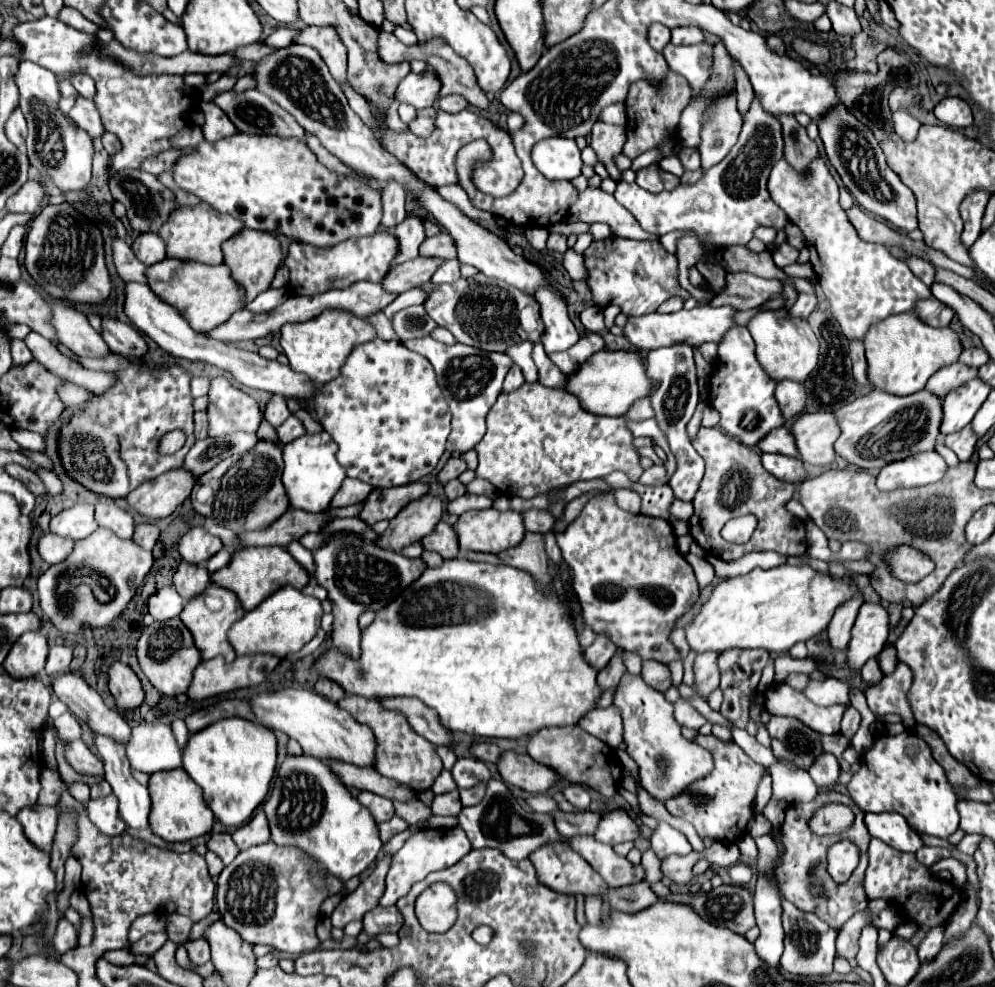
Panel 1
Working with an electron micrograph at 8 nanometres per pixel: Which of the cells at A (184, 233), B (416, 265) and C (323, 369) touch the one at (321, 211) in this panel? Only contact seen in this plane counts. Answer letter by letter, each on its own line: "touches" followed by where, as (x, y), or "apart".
A: touches (223, 212)
B: apart
C: apart

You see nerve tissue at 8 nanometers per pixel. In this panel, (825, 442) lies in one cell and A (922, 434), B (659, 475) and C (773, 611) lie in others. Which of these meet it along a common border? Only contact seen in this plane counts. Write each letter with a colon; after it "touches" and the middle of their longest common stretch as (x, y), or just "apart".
A: touches (839, 435)
B: apart
C: apart

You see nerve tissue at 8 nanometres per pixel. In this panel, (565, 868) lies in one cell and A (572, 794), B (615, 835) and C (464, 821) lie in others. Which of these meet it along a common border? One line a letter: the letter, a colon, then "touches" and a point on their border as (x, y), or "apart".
A: apart
B: apart
C: touches (543, 844)

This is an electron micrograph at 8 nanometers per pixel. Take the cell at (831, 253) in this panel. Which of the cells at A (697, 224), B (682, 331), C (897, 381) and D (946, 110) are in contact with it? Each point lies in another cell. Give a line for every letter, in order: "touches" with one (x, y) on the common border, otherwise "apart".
A: touches (769, 192)
B: apart
C: touches (884, 318)
D: apart

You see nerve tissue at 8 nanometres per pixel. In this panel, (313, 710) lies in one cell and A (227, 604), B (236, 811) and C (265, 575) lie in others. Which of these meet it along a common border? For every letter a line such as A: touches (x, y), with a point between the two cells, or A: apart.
A: apart
B: touches (265, 726)
C: apart

